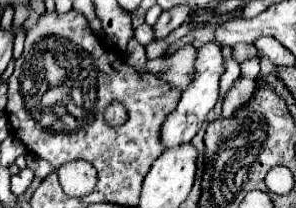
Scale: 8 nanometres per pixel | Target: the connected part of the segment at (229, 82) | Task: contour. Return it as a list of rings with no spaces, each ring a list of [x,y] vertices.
[[[227,46],[222,49],[225,71],[220,79],[219,95],[225,96],[227,90],[229,90],[240,77],[240,64],[233,58],[232,50],[229,50],[232,49],[232,47]]]

